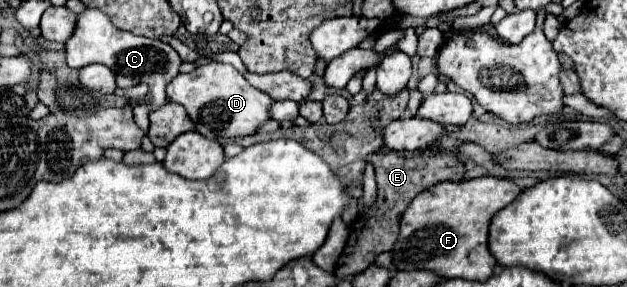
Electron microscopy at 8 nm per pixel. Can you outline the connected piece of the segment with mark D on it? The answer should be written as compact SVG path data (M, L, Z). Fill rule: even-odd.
M219 61L197 67L191 73L179 73L167 89L171 103L179 103L187 109L195 123L195 129L205 137L245 137L257 131L257 127L269 119L269 107L273 99L255 87L233 67Z

